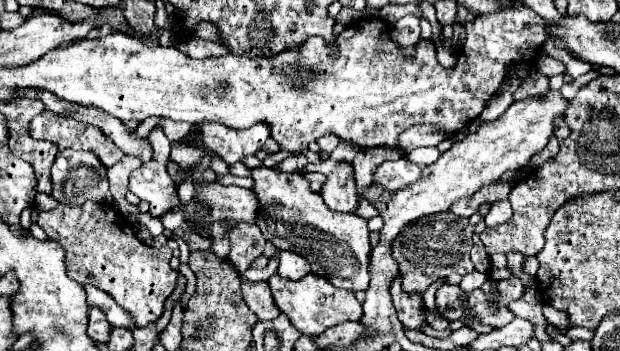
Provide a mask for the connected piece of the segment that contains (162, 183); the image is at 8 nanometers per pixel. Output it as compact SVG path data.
M160 124L151 130L148 138L154 156L148 164L142 164L138 170L130 174L130 192L134 192L140 200L148 200L152 216L162 216L178 202L174 182L166 170L170 140L162 132Z

